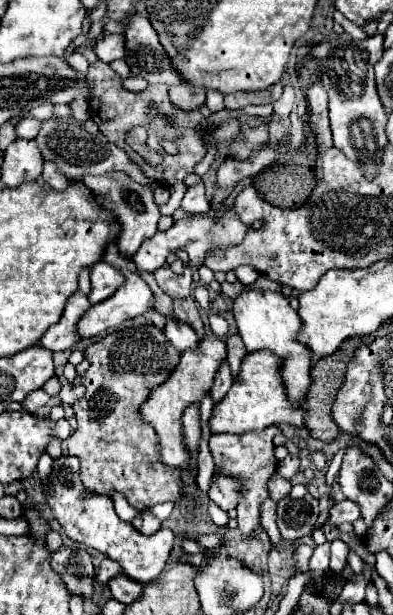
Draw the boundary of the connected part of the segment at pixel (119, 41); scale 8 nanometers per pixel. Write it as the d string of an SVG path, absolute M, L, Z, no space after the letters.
M109 34L99 38L95 52L99 60L111 62L115 58L125 58L125 34Z

